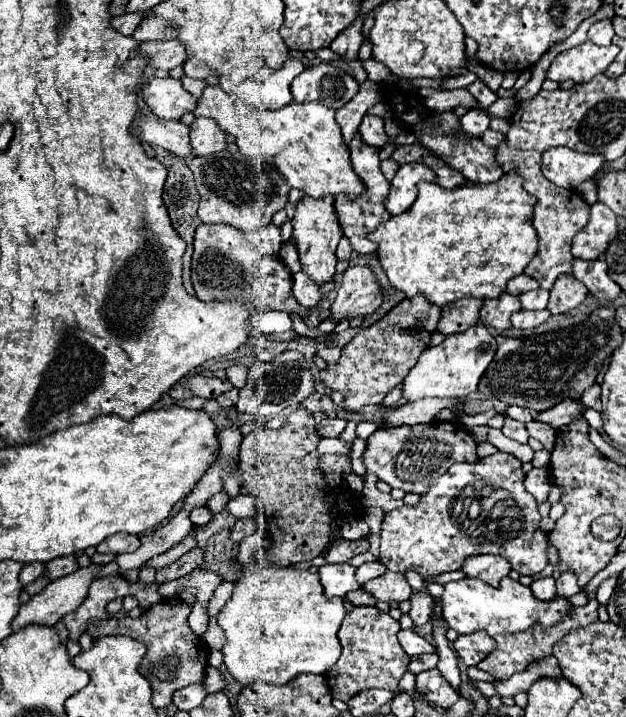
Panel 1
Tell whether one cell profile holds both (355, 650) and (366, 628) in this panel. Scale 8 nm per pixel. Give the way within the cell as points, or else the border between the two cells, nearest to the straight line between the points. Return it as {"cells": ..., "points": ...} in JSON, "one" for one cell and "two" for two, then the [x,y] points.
{"cells":"one","points":[[360,636]]}

